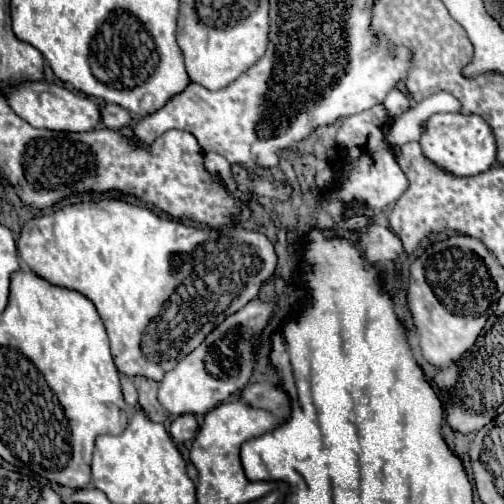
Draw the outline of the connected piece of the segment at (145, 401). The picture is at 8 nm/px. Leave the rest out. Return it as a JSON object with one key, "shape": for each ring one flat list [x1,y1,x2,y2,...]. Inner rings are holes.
{"shape":[[136,376,134,378,134,386,138,390,138,406,142,408,142,412,146,412,146,416,150,416,150,420,154,420,158,424,164,424,168,420,168,416,166,416,164,408,156,400,158,384,148,380,148,378]]}

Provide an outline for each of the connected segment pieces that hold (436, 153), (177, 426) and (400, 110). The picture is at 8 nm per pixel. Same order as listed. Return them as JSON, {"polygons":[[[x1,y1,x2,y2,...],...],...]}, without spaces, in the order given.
{"polygons":[[[432,114,420,138,422,154,438,168,458,178,478,176,496,162,496,144,490,126,480,116,464,114]],[[184,414,184,416,174,418,170,422,170,428,168,428,168,432,176,444,184,444,184,442,192,440,196,430,198,430,198,422,192,414]],[[392,90,386,100,382,102,386,114,390,116,390,120,396,120,398,116,402,116,408,108,410,108,410,98,402,92,402,90]]]}

